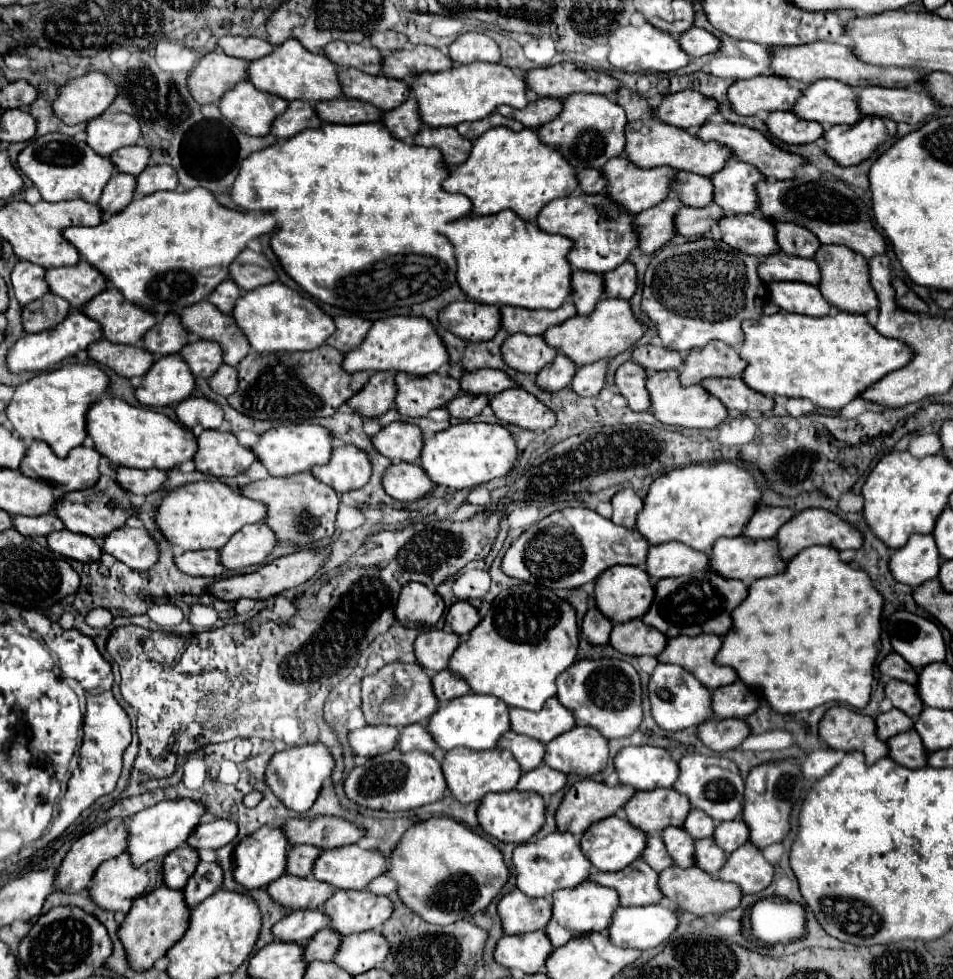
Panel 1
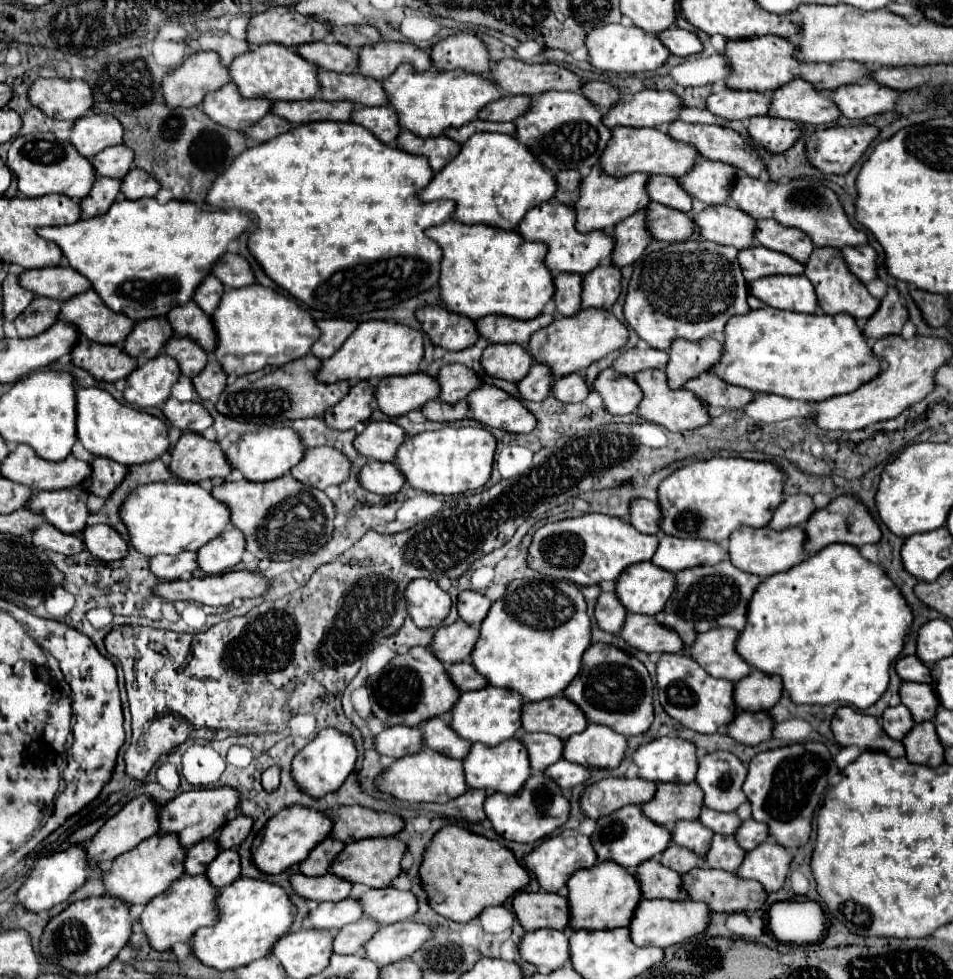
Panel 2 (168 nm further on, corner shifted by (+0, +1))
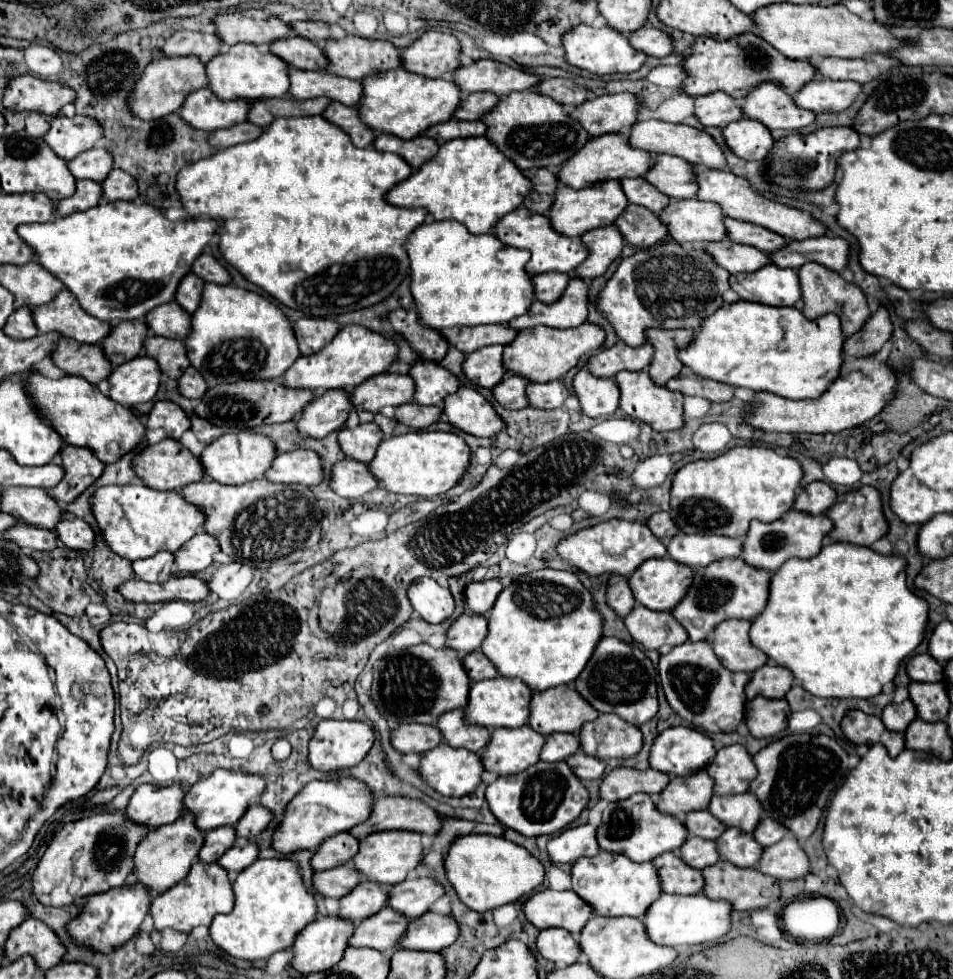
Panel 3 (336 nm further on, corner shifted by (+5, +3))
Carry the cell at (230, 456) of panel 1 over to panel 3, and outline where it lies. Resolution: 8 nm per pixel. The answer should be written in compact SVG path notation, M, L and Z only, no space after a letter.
M162 439L156 445L146 445L134 459L132 459L132 469L136 477L150 489L156 491L180 491L188 483L196 483L204 477L202 465L198 457L194 457L186 447L182 447L174 439Z

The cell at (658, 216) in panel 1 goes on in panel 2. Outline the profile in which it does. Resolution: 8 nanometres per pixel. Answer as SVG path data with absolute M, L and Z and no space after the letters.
M647 209L637 211L629 215L625 221L621 221L619 225L615 225L613 237L617 243L611 261L619 267L635 263L643 255L647 245L653 241L647 229Z

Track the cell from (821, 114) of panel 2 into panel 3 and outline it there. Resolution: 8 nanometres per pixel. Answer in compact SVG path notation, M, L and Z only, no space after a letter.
M762 83L758 89L750 91L750 95L740 103L740 109L744 117L760 121L770 131L794 131L814 123L814 113L794 107L792 97L774 83Z

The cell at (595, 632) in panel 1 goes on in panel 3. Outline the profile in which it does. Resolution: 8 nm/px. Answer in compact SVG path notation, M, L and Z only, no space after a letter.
M612 575L610 581L608 581L606 599L608 599L608 605L610 605L620 617L626 617L626 615L634 609L634 603L636 603L634 593L630 591L630 585L628 585L628 577Z

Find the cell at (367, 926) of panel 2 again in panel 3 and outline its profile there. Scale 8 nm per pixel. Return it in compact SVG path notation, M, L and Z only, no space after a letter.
M384 907L380 913L364 919L358 923L354 937L350 939L352 947L370 947L370 949L392 949L398 947L402 933L406 933L408 927L408 917Z

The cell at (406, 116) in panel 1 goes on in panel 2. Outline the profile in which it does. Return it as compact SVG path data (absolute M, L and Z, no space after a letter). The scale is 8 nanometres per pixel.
M391 105L357 109L353 113L351 121L367 127L385 145L395 145L397 143L397 137L401 133L399 121L395 121L395 113L391 113Z

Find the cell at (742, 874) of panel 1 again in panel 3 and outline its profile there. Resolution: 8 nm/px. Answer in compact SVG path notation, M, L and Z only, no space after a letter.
M794 835L784 837L774 847L766 847L758 863L758 871L774 879L800 879L810 873L810 861Z

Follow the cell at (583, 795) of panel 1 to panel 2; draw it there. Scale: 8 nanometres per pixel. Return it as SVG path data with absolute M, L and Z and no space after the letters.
M609 777L601 779L585 789L581 795L581 811L589 819L599 819L615 813L625 805L641 805L649 801L655 793L657 785L643 779L623 779Z

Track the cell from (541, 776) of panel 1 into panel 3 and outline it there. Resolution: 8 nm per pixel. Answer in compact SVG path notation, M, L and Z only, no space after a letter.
M578 751L576 755L572 755L568 759L568 765L572 767L572 771L582 779L582 781L590 781L590 779L598 779L604 775L606 763L598 757L586 755L584 751Z

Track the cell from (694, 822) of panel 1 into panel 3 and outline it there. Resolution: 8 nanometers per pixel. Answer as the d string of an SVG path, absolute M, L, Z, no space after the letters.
M748 791L742 795L714 795L708 811L728 827L754 831L762 817L762 803L758 803L756 795Z

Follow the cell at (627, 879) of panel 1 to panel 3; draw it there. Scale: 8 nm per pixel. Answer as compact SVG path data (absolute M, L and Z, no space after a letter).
M662 853L654 859L654 865L658 867L664 893L694 895L700 893L706 885L706 881L702 879L702 871L690 867L688 863L682 863L676 853Z

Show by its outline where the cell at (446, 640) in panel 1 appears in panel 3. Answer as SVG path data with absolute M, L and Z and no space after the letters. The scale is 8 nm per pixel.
M462 613L448 629L446 647L456 649L460 655L478 651L482 639L486 639L486 631L488 631L488 619L484 615Z

